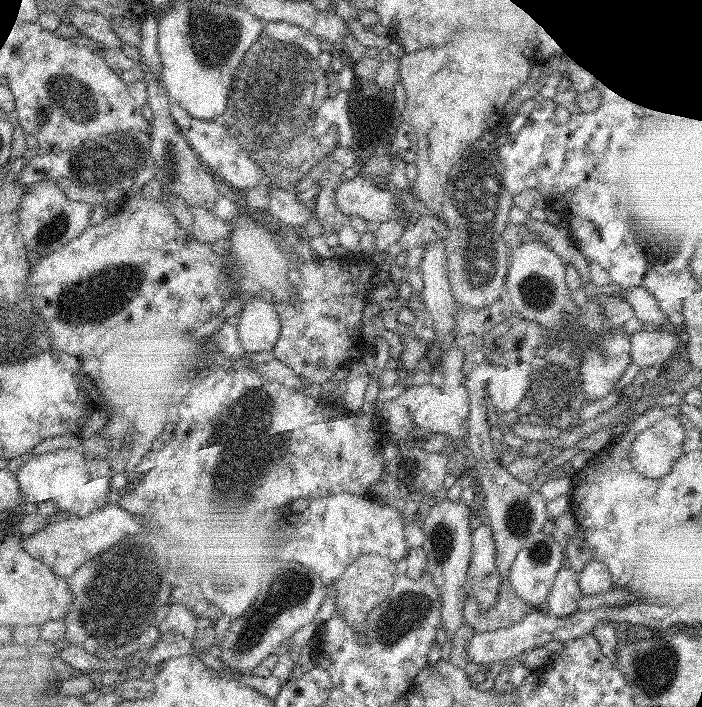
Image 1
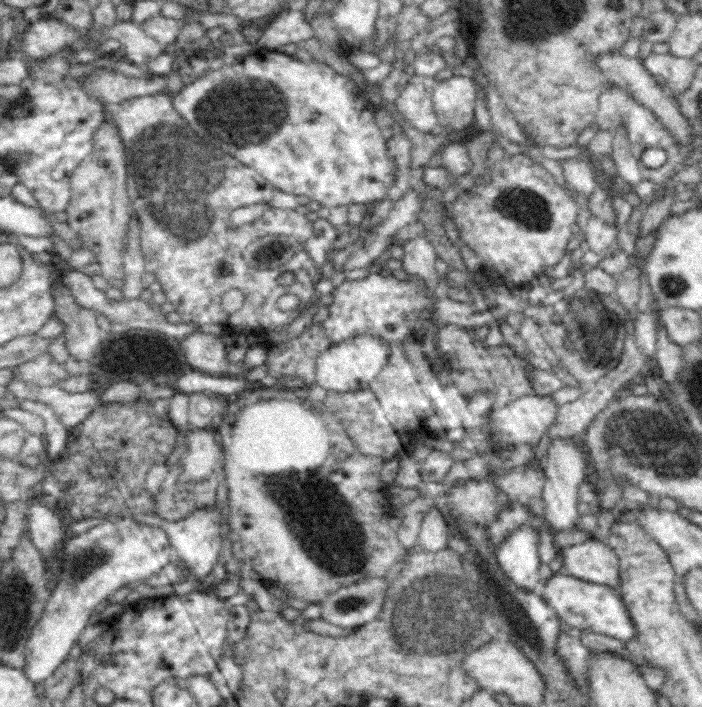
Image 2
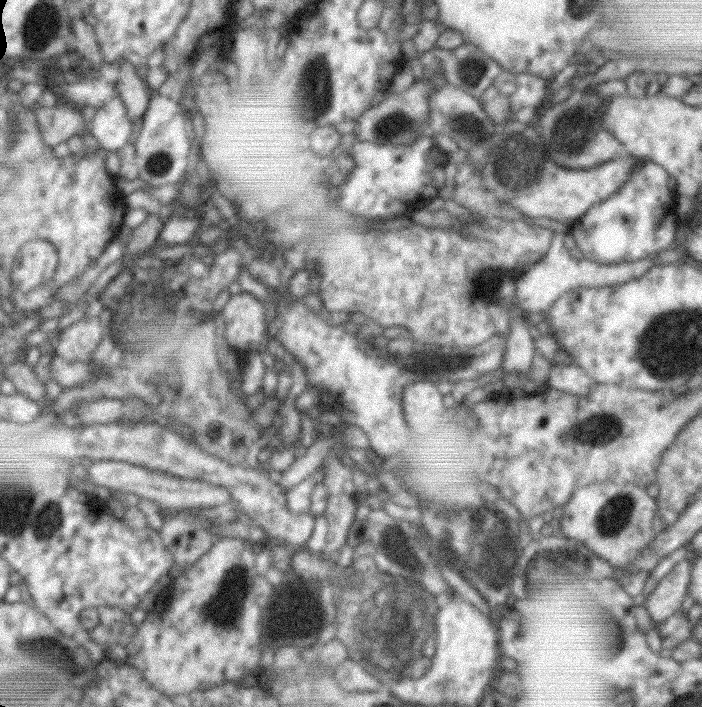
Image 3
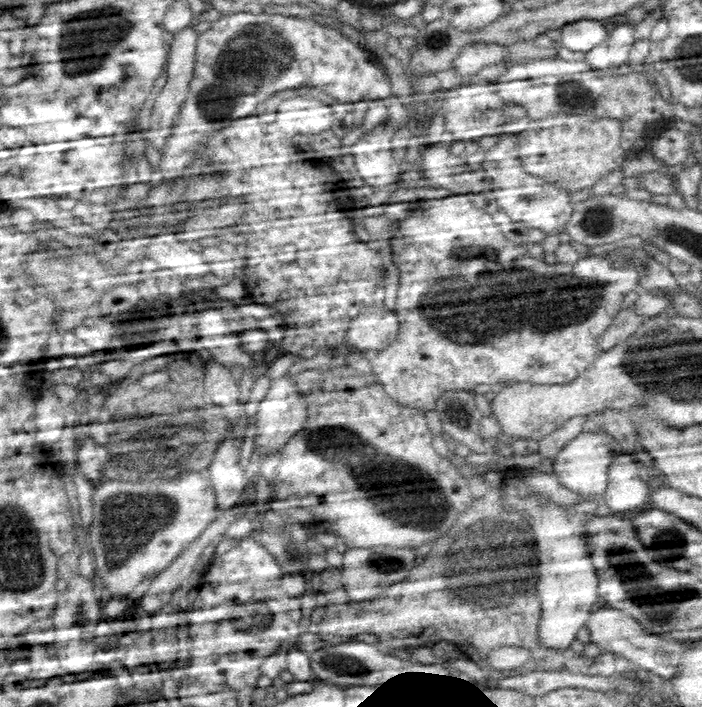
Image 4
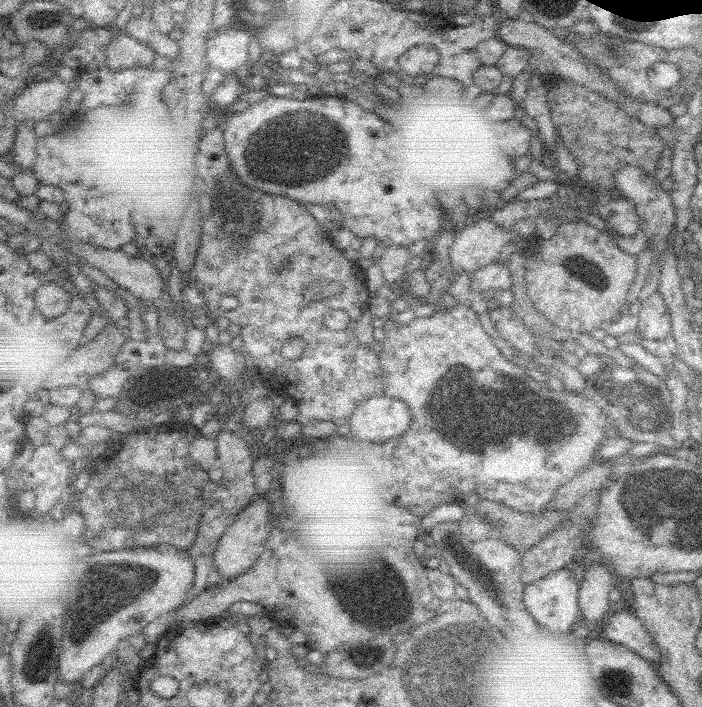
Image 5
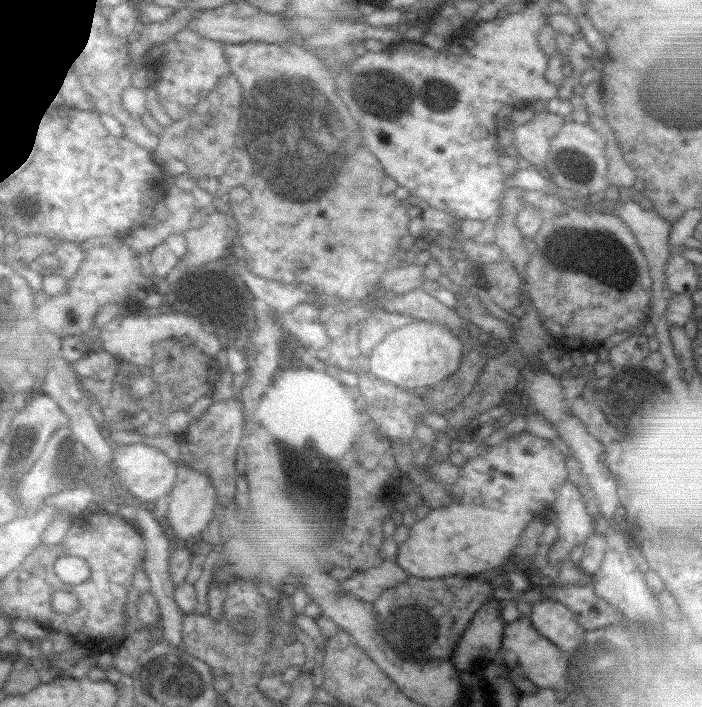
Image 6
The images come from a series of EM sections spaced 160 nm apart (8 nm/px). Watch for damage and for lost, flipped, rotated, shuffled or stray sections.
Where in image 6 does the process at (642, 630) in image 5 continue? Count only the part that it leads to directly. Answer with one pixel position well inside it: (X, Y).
(555, 622)

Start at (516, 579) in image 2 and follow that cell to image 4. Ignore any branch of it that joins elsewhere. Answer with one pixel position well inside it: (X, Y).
(583, 468)

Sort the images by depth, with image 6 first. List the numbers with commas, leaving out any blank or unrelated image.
6, 2, 5, 4, 1, 3

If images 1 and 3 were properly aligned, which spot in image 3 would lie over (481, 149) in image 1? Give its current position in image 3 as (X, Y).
(186, 568)

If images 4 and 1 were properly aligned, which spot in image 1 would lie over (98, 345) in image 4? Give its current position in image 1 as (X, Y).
(378, 88)

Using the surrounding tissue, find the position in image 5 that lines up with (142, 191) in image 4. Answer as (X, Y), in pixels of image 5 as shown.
(158, 261)

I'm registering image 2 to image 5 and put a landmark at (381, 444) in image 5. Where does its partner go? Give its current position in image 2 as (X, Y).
(340, 400)

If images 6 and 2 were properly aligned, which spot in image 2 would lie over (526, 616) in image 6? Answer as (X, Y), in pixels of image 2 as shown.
(551, 561)

